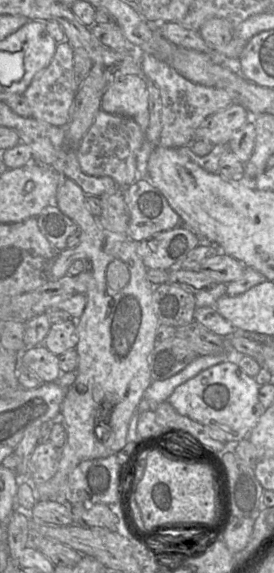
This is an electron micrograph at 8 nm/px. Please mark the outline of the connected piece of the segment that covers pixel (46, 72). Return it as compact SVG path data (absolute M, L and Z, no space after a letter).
M66 40L57 43L56 51L49 65L33 78L23 93L31 108L31 117L53 126L66 126L77 92L73 59L72 46Z

